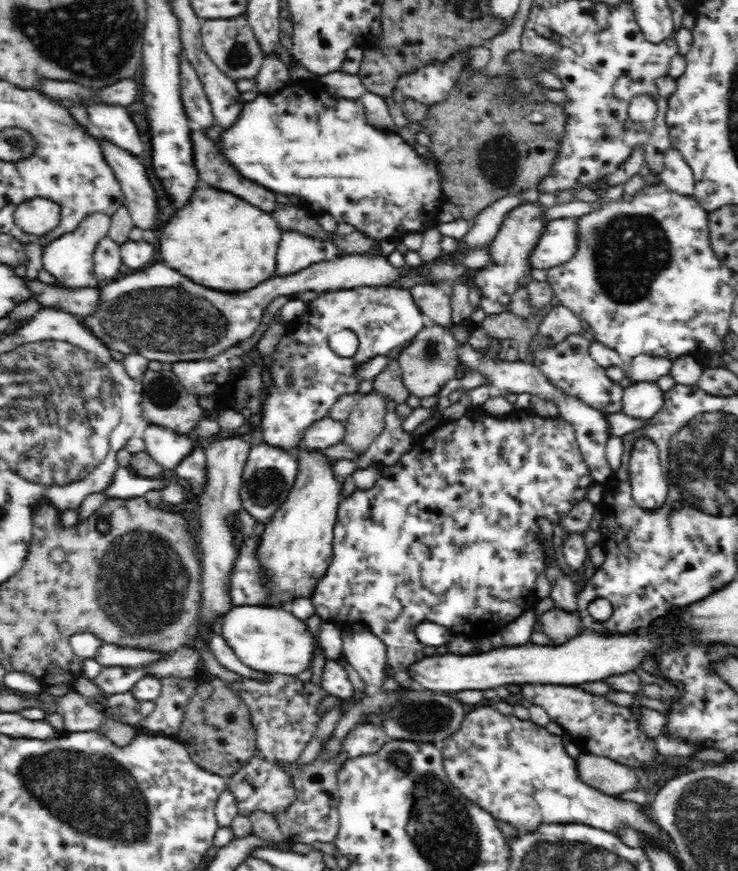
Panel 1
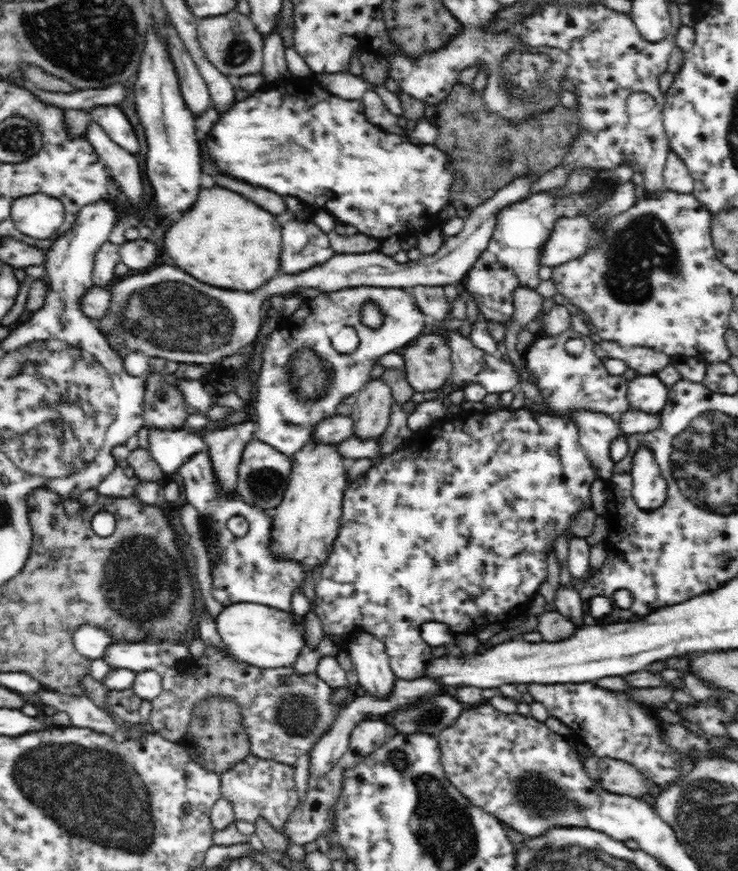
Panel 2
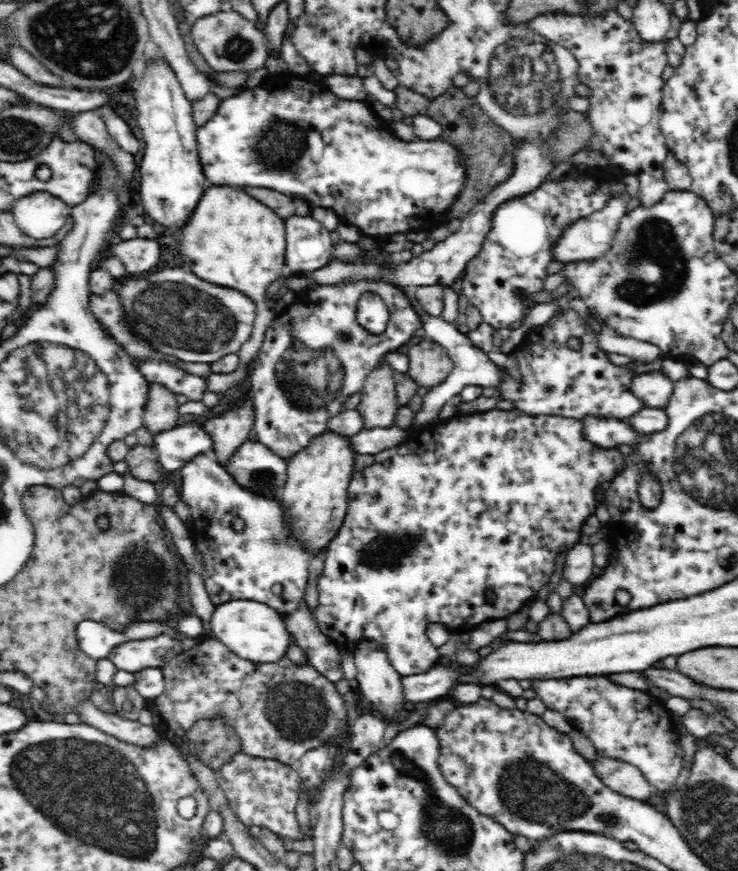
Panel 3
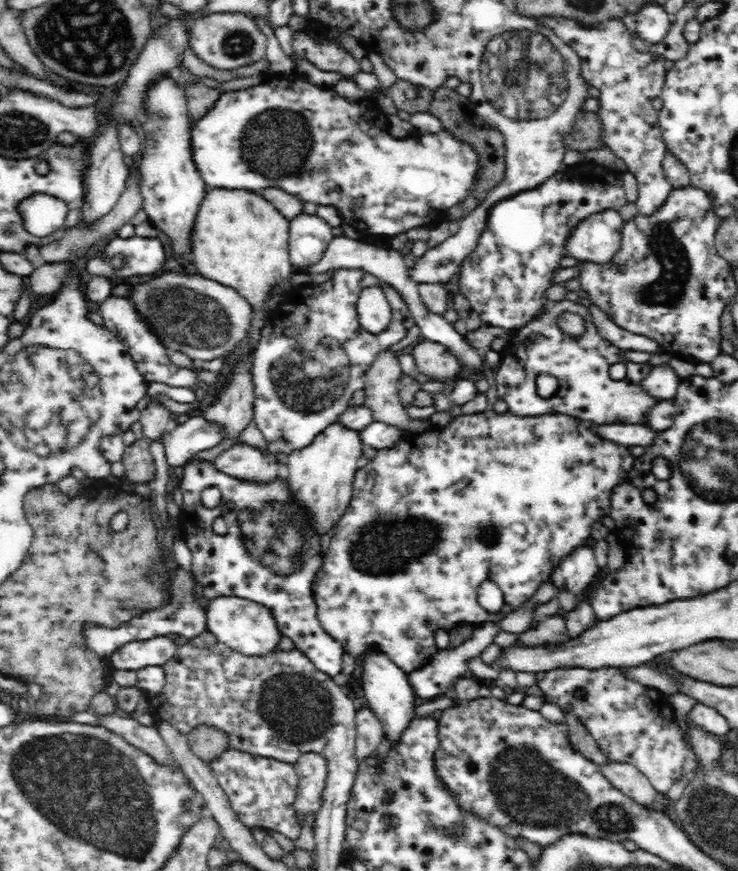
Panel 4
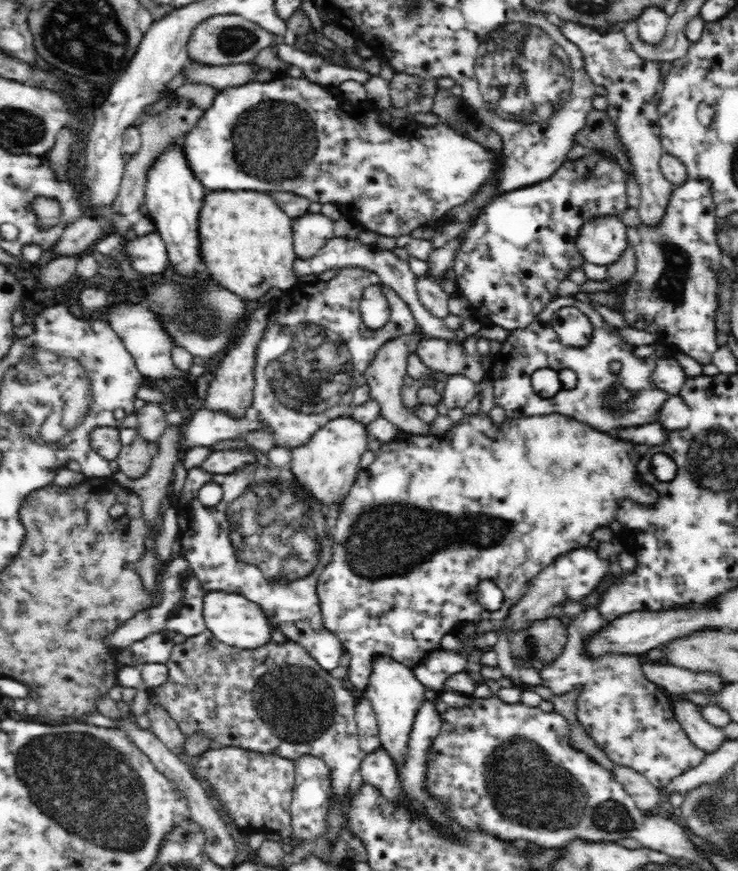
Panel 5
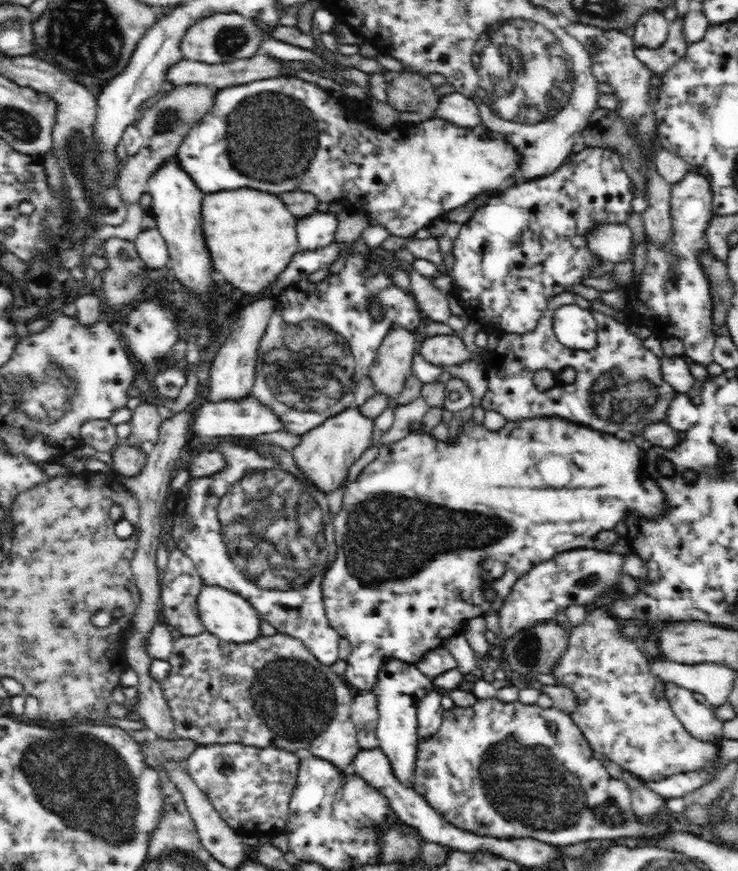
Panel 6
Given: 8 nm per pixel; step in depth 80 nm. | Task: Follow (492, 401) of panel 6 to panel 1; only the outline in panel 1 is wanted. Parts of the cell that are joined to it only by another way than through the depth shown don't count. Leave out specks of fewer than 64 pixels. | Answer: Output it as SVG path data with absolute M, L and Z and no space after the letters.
M572 334L560 346L548 347L544 352L536 354L534 364L538 366L540 362L541 372L546 374L554 385L558 385L558 389L562 389L562 392L586 402L604 414L621 413L624 389L618 385L618 381L608 378L606 369L590 357L591 343L588 338Z

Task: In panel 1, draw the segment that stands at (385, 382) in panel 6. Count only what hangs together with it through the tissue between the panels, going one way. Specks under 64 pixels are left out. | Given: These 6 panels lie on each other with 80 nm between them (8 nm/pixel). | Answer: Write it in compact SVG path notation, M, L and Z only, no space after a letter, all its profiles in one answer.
M378 392L358 398L350 417L344 422L344 436L340 443L350 447L352 453L362 454L383 431L387 398Z

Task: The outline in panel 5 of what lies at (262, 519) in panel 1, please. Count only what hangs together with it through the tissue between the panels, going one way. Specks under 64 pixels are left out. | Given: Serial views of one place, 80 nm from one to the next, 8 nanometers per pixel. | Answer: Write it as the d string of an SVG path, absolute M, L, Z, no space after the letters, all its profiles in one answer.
M247 448L213 450L201 464L201 468L214 474L230 474L234 470L243 469L248 463L255 461L255 458L256 455Z

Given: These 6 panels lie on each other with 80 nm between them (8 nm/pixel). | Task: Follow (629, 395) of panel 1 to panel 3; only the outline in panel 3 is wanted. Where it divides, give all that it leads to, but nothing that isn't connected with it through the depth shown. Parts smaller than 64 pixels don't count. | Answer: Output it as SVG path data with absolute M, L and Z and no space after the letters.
M652 371L636 376L630 384L634 397L642 399L642 405L648 408L665 408L672 396L672 384L662 371Z

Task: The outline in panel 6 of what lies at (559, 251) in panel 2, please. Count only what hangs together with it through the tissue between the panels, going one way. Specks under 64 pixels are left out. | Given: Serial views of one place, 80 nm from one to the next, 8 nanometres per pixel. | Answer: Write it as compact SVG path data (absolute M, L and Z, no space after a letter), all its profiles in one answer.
M601 225L595 232L588 234L589 249L598 259L603 261L610 261L612 263L624 262L626 258L630 258L632 254L632 230L627 225Z

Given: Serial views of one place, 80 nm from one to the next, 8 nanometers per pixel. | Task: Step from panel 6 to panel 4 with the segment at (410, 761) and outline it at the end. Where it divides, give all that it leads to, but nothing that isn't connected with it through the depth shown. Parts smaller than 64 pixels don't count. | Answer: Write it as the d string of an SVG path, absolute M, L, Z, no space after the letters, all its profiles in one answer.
M366 652L364 656L364 668L361 672L361 687L364 691L364 698L368 700L369 708L374 711L378 720L383 726L383 734L396 744L401 735L414 719L414 702L416 694L412 684L409 682L409 675L396 666L384 653Z

